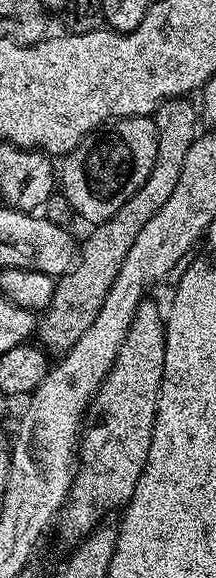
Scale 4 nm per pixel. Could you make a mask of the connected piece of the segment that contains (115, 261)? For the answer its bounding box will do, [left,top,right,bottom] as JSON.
[38,97,198,353]

